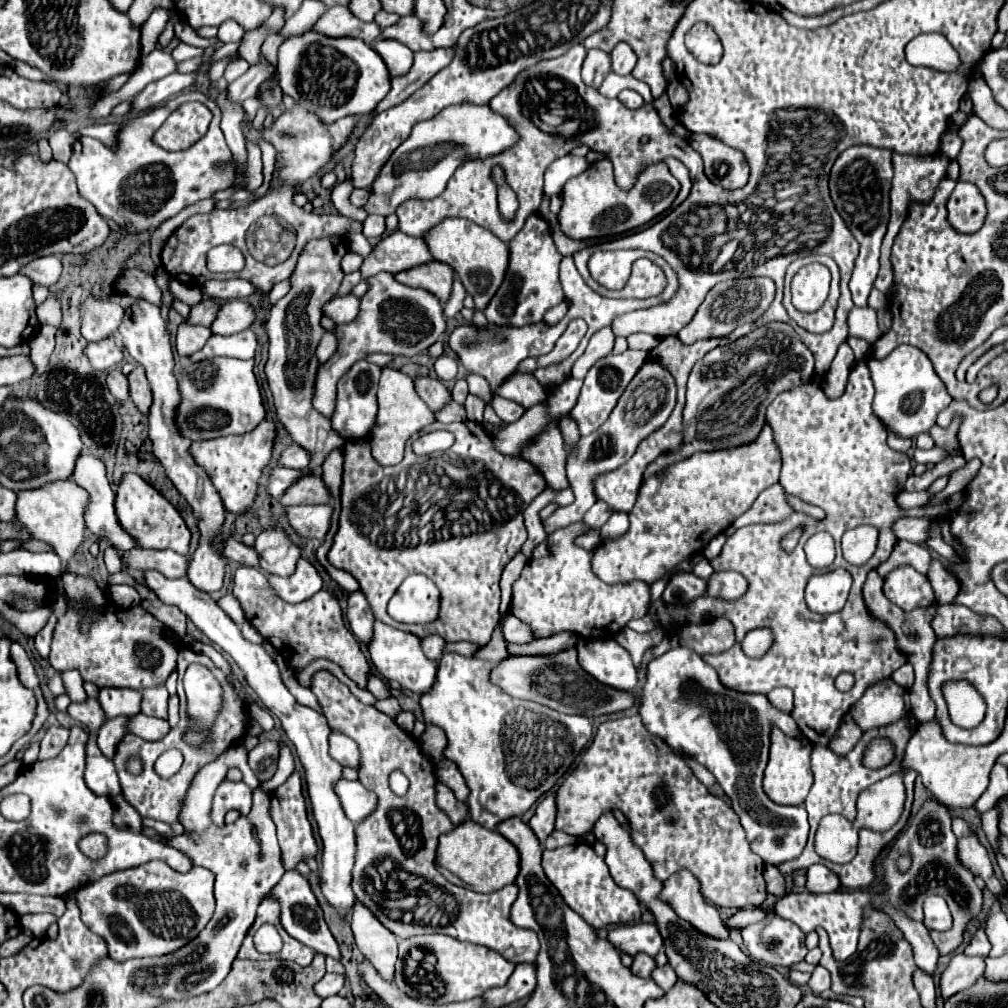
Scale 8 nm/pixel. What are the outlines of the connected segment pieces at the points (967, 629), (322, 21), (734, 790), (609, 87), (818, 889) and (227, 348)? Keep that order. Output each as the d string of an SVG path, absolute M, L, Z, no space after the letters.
M952 603L938 605L932 627L940 639L954 635L1004 635L998 619L974 615L970 609Z
M348 7L326 9L316 21L316 31L330 37L358 37L368 45L380 37L380 27L376 23L362 23Z
M678 647L648 663L640 717L652 735L662 737L670 747L684 751L716 777L746 829L752 851L760 855L764 863L776 865L796 859L808 839L806 809L802 805L782 807L770 801L762 791L770 729L776 725L788 737L796 737L800 731L792 715L772 707L766 695L742 695L740 691L722 687L716 671L702 661L696 651Z
M610 73L606 79L604 79L604 83L602 83L602 87L598 89L604 97L616 97L622 89L634 89L636 93L640 93L644 99L646 99L646 103L648 103L648 99L652 101L654 97L652 97L652 93L648 93L648 85L646 83L642 83L642 81L638 81L638 79L634 79L632 75L616 75L616 73Z
M822 863L820 865L810 865L806 869L806 889L810 893L832 893L840 887L838 875L828 871Z
M250 329L236 333L236 335L230 335L230 337L210 335L206 345L200 351L192 353L188 359L192 363L202 361L202 359L212 359L216 355L232 355L236 359L252 359L256 353L256 347L258 347L256 335Z

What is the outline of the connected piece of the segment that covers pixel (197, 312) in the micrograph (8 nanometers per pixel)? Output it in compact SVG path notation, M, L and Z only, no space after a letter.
M206 297L206 299L202 299L202 303L198 303L198 305L192 307L192 313L190 313L188 323L210 327L212 321L216 319L218 311L220 311L220 303L218 303L218 301L212 301L212 299Z

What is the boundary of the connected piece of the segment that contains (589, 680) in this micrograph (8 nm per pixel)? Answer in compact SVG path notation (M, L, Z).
M574 647L560 651L556 655L546 655L546 657L510 657L492 671L492 683L502 687L502 691L508 693L510 697L530 699L550 709L556 709L560 713L584 715L590 719L598 715L624 711L634 705L632 691L620 691L620 689L608 687L604 683L598 683L592 675L588 675L578 665Z

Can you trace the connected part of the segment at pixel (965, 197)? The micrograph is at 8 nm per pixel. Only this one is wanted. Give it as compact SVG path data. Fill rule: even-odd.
M958 181L948 201L948 223L958 233L976 233L986 217L986 203L978 187Z

